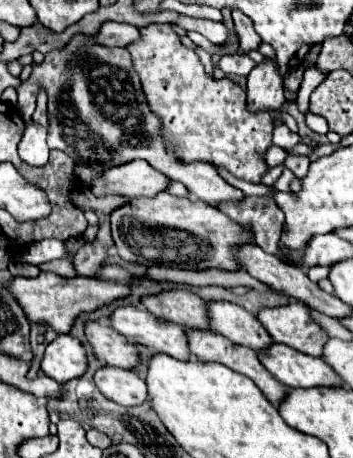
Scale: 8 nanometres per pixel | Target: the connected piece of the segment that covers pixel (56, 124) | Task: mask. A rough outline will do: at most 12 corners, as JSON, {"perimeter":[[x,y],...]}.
{"perimeter":[[76,34],[18,88],[48,146],[102,172],[142,158],[194,200],[244,198],[164,150],[126,48]]}

